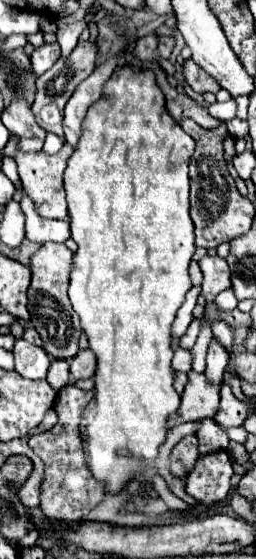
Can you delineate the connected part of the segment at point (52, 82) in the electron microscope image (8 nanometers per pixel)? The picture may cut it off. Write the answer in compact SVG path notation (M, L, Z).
M79 40L75 50L67 58L59 58L41 78L37 78L37 96L31 106L37 122L47 130L63 138L63 108L69 100L69 96L75 92L75 88L93 72L95 68L95 56L97 56L97 42L91 40Z

